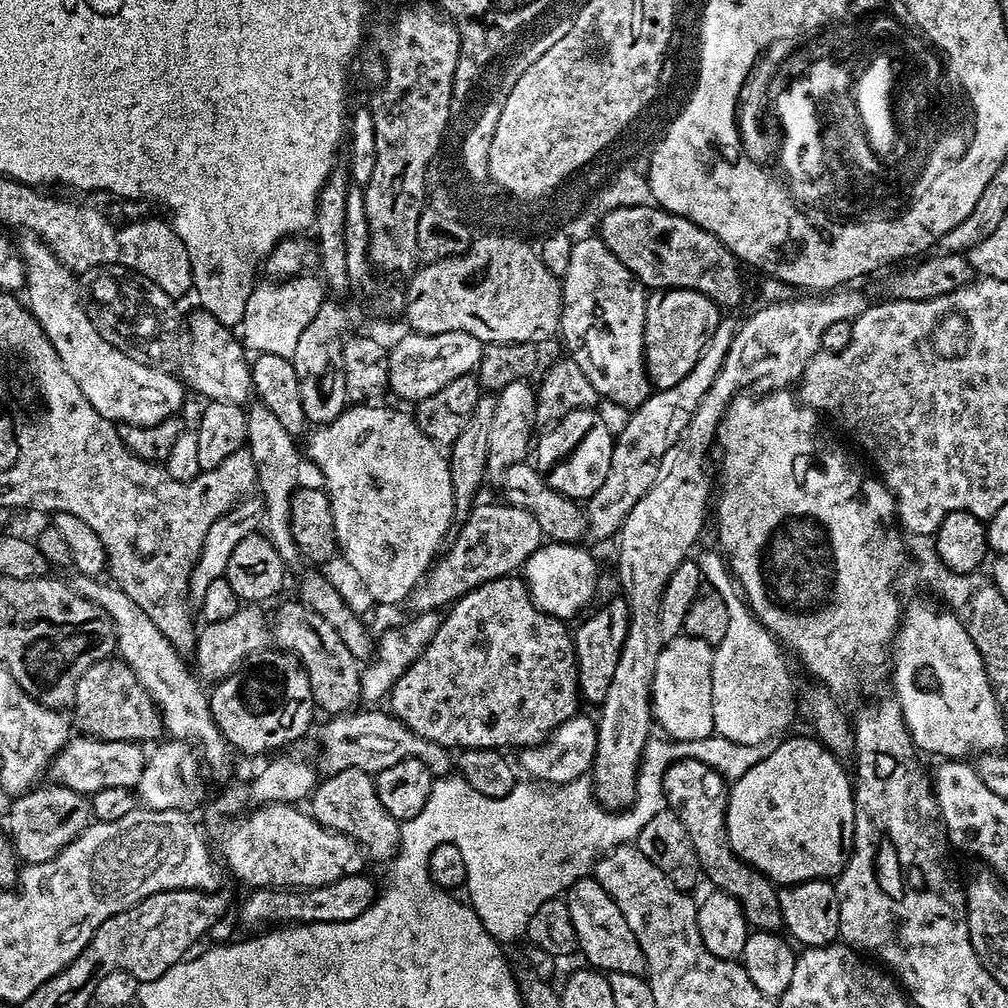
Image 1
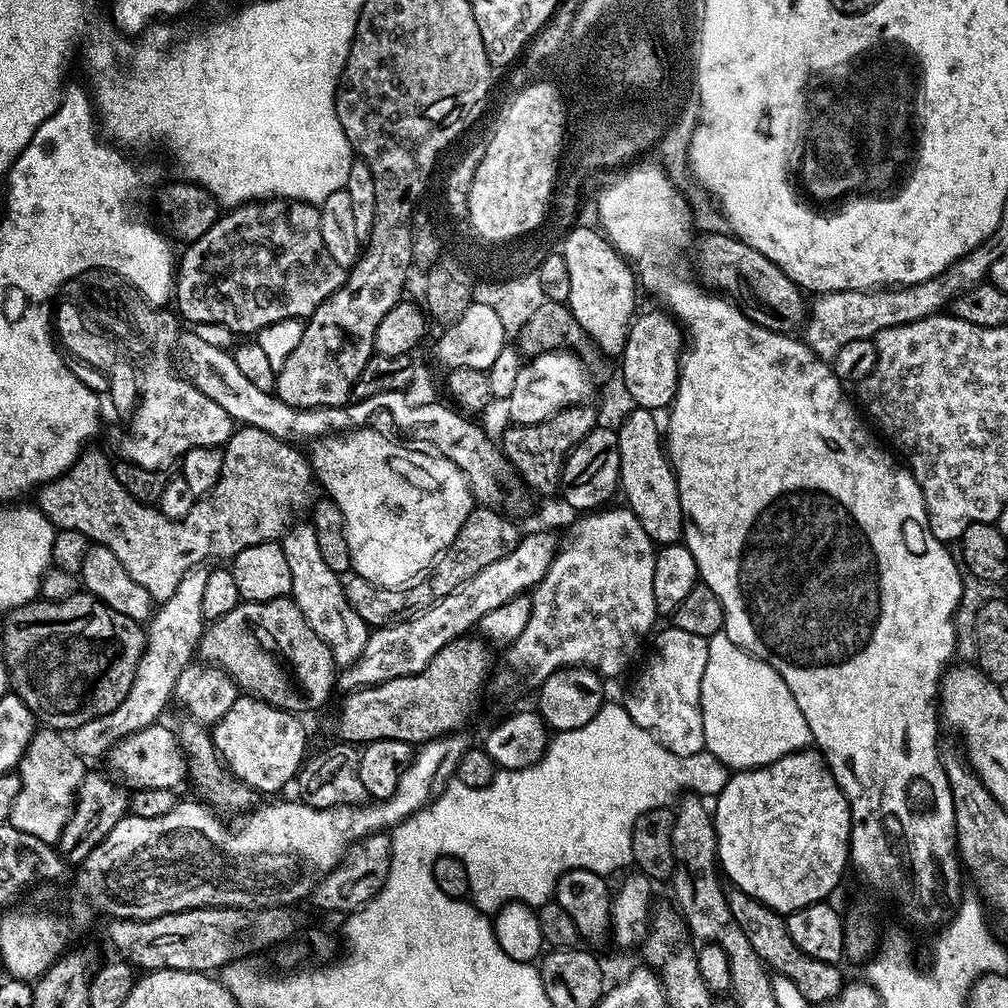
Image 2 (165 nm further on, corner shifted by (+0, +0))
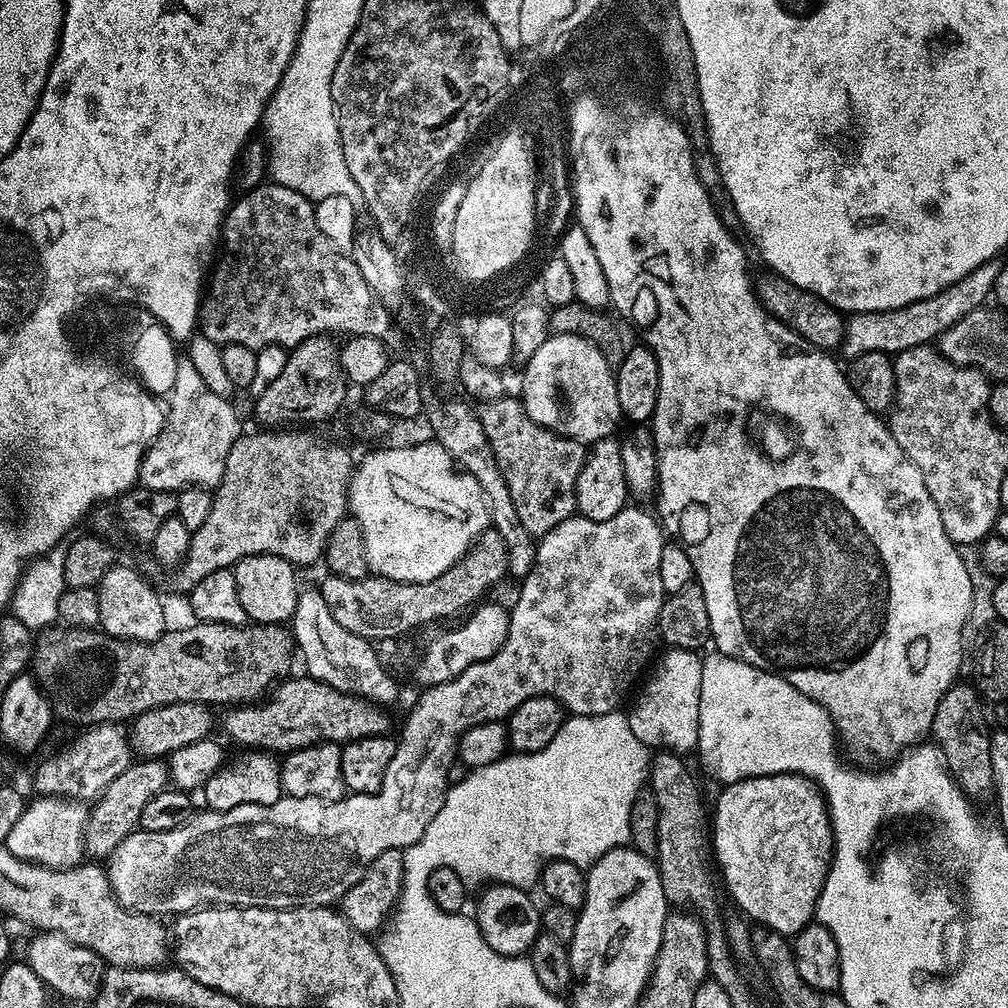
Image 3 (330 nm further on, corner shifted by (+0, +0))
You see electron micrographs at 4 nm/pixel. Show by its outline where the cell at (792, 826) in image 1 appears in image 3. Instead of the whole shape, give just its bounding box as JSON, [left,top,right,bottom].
[710,772,834,938]

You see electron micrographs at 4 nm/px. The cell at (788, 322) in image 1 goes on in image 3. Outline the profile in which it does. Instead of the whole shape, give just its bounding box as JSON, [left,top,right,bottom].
[842,259,1000,358]

